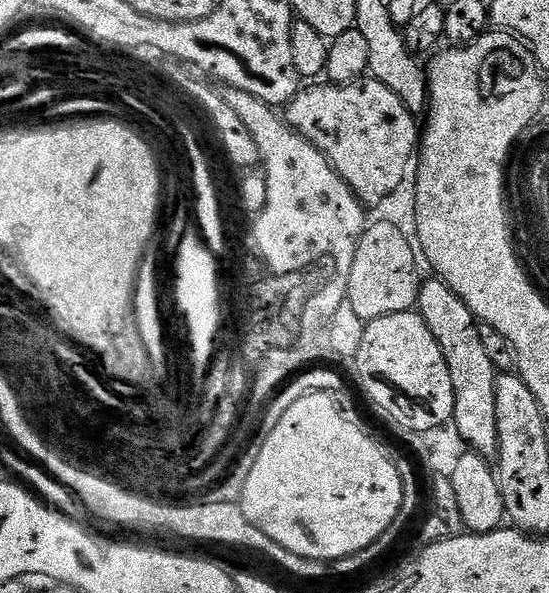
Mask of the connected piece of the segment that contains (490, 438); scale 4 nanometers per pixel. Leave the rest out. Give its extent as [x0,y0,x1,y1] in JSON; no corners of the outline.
[417,276,499,460]

